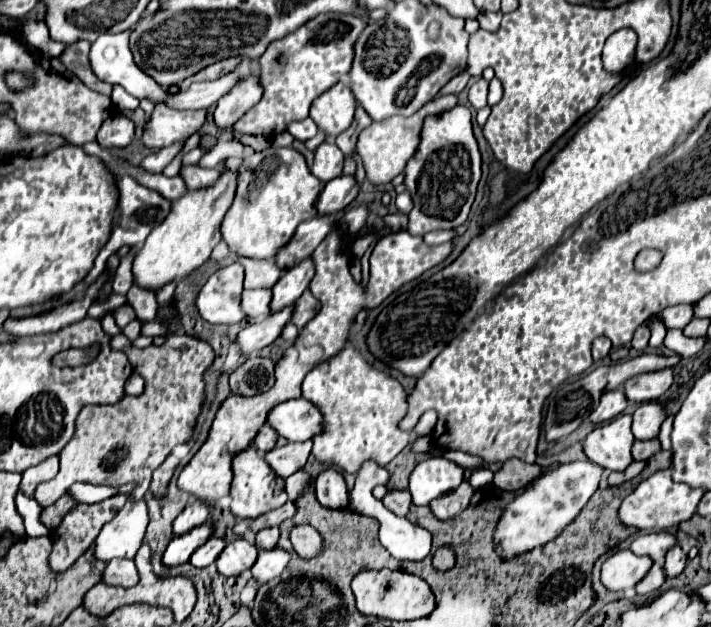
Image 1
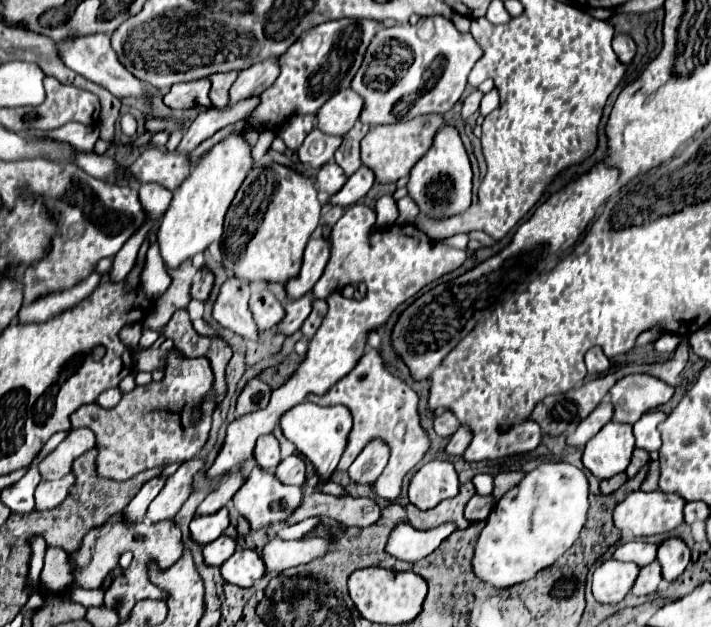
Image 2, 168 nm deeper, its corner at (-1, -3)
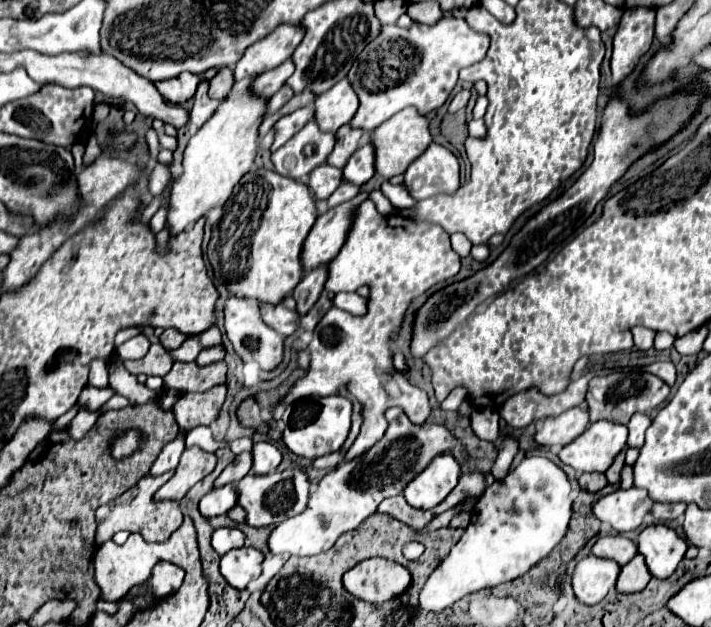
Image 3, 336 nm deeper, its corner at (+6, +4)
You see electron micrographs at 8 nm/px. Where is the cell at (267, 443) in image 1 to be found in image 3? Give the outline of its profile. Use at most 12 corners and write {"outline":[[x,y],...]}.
{"outline":[[271,442],[253,446],[253,474],[269,474],[281,464]]}

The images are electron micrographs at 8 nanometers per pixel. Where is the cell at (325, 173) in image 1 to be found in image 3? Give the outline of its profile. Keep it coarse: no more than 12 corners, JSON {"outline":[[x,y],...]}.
{"outline":[[317,166],[309,188],[317,200],[327,200],[343,180],[341,170]]}

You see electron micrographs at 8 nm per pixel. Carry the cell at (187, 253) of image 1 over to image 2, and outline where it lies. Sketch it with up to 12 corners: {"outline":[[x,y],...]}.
{"outline":[[238,133],[174,191],[156,235],[168,269],[220,241],[250,169]]}

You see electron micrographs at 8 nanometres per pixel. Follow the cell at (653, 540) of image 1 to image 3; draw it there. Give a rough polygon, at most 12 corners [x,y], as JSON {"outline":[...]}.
{"outline":[[605,536],[591,554],[625,566],[637,554],[637,544],[623,536]]}

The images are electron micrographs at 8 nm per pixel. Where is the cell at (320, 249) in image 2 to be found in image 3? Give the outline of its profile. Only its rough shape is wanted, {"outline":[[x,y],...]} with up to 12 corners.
{"outline":[[367,192],[317,218],[303,248],[305,270],[333,260]]}

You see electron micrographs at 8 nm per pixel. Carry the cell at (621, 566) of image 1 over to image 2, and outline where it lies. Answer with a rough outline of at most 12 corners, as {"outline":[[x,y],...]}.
{"outline":[[604,561],[594,571],[600,603],[620,603],[640,573],[638,565]]}

